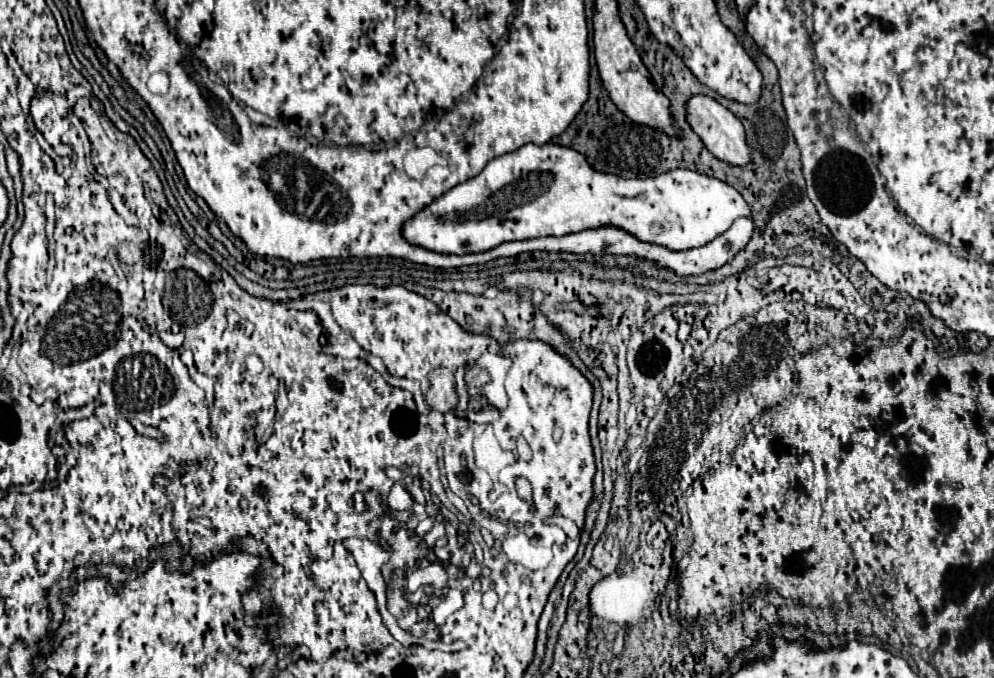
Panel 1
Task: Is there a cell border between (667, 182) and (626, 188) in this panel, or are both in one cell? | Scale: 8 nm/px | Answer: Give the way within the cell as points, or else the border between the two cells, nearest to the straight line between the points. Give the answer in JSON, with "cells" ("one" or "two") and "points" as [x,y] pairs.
{"cells":"one","points":[[663,200],[642,186]]}

